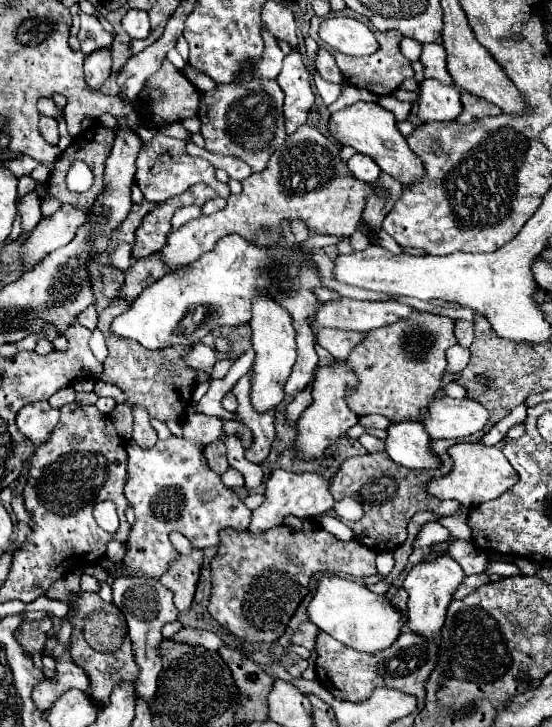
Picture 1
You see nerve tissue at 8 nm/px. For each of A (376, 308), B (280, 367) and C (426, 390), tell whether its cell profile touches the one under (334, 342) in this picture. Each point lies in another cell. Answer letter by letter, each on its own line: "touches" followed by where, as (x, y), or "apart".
A: touches (341, 328)
B: apart
C: touches (355, 346)

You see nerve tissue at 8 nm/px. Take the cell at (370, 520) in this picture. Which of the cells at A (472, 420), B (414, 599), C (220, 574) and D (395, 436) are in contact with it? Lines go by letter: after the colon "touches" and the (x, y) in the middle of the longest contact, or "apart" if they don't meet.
A: touches (447, 438)
B: apart
C: touches (366, 545)
D: touches (412, 469)

